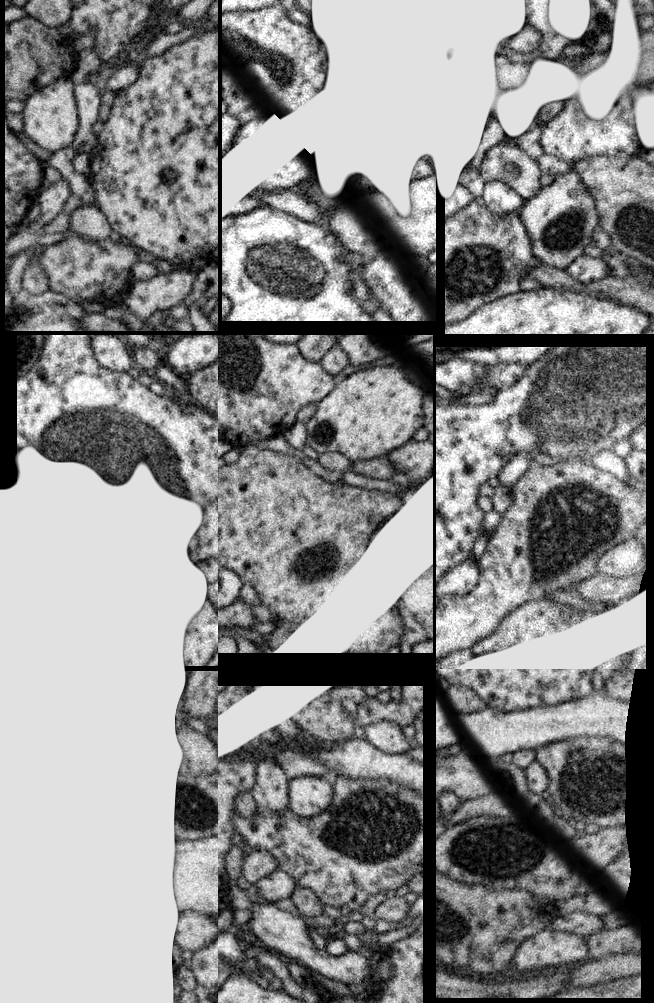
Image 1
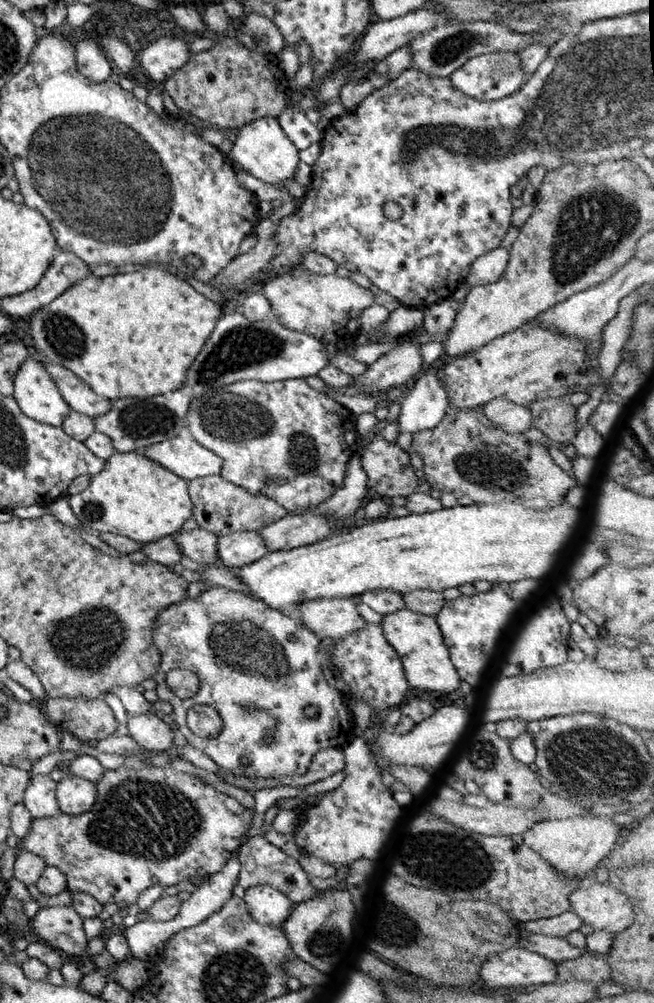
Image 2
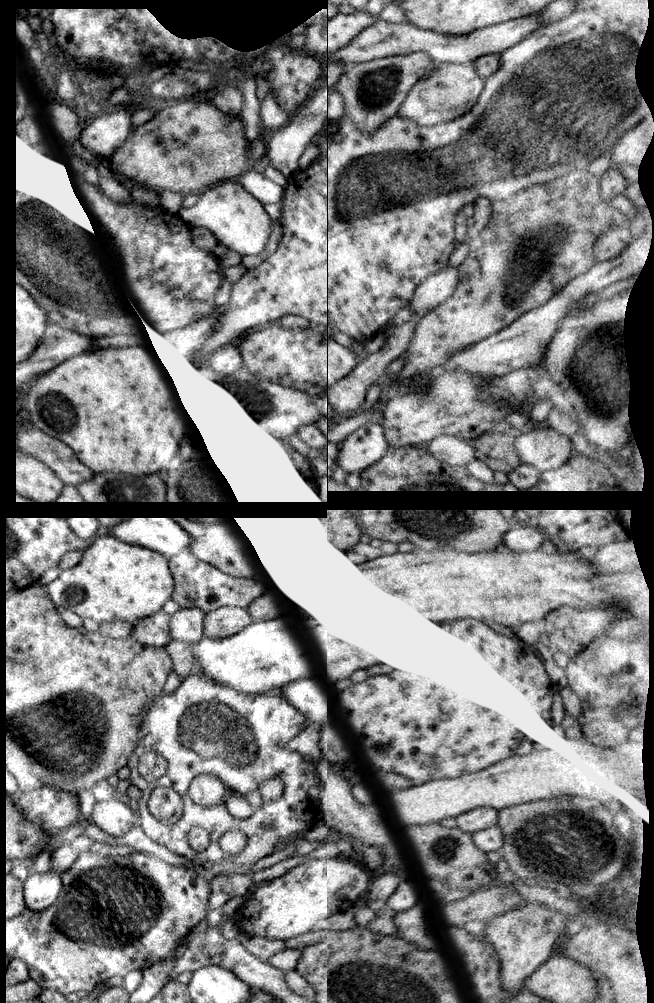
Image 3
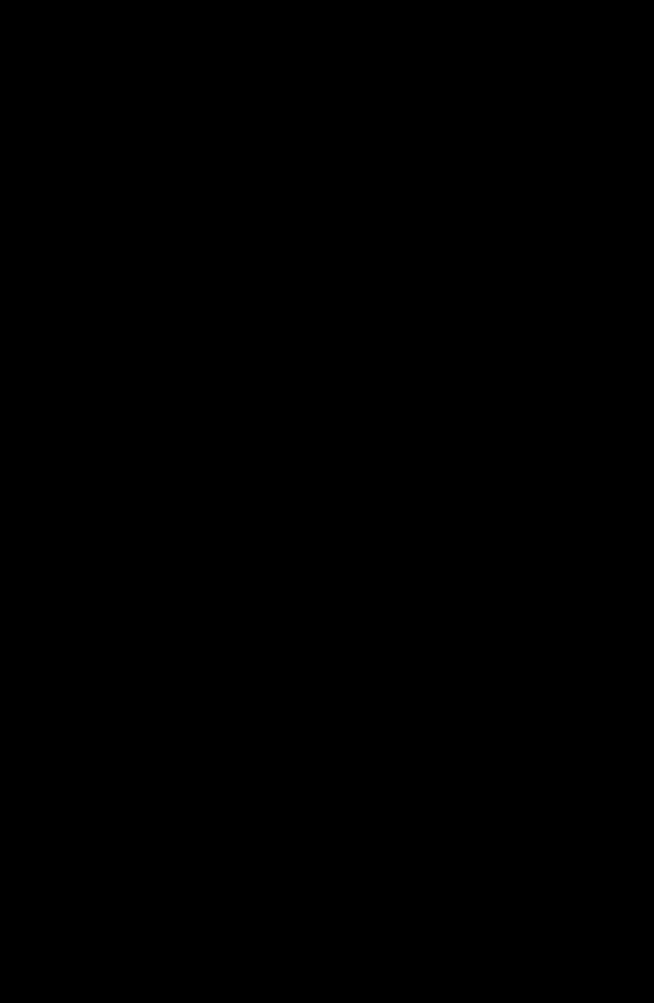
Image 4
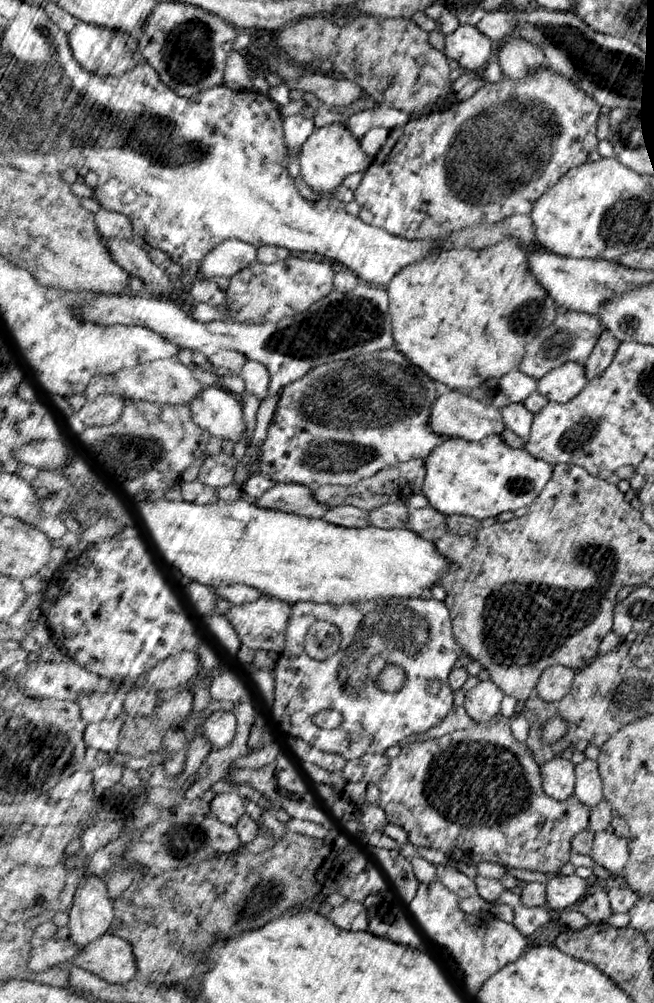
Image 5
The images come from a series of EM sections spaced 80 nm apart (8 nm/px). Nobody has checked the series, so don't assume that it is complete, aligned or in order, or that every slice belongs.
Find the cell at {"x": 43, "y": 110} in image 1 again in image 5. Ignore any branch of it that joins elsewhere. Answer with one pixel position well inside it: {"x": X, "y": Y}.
{"x": 332, "y": 153}

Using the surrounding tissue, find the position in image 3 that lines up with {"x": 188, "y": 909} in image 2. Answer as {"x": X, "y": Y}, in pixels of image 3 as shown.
{"x": 139, "y": 994}

